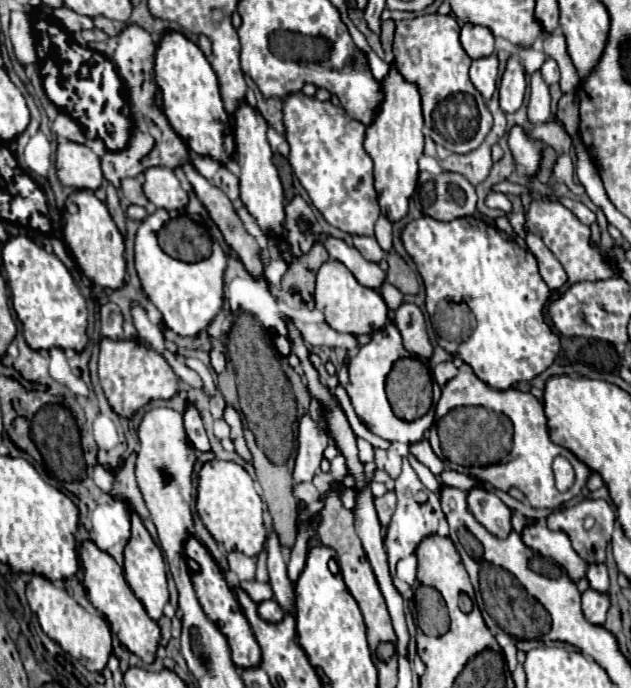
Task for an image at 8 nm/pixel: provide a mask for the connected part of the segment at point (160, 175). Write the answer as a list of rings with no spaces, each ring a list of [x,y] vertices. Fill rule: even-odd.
[[[150,167],[144,171],[144,193],[160,209],[184,209],[188,193],[170,167]]]

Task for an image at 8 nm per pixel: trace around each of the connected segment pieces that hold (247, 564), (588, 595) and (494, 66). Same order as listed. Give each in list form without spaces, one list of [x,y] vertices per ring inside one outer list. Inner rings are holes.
[[[232,551],[232,553],[228,553],[228,565],[230,565],[230,571],[234,571],[238,575],[240,582],[254,579],[254,573],[256,573],[256,559],[254,557]]]
[[[592,587],[582,593],[582,611],[586,619],[594,625],[602,625],[606,621],[606,613],[610,609],[610,597],[608,593],[594,591]]]
[[[496,55],[472,61],[470,81],[482,93],[484,101],[490,101],[492,93],[496,91],[496,79],[498,79],[498,59],[496,59]]]

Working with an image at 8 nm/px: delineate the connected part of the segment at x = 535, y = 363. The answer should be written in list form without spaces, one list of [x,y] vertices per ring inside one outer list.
[[[420,217],[408,223],[400,237],[404,249],[416,261],[418,273],[424,281],[426,309],[438,335],[440,347],[460,361],[468,363],[478,379],[482,379],[492,389],[506,391],[520,381],[532,381],[554,363],[560,351],[560,341],[550,325],[544,321],[542,311],[548,301],[550,289],[540,277],[536,257],[530,251],[520,249],[510,239],[504,239],[496,227],[476,217],[462,217],[448,223],[436,221],[432,217]]]

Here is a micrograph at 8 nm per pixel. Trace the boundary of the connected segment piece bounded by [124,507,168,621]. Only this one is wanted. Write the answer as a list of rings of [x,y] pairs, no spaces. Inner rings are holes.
[[[130,507],[130,515],[132,515],[132,537],[124,549],[124,577],[128,581],[128,585],[132,587],[134,595],[142,601],[142,605],[146,607],[148,615],[158,621],[162,617],[162,609],[168,603],[168,585],[166,585],[166,565],[164,565],[164,557],[162,551],[158,549],[158,545],[152,541],[150,533],[146,531],[146,527],[142,525],[140,515]]]

